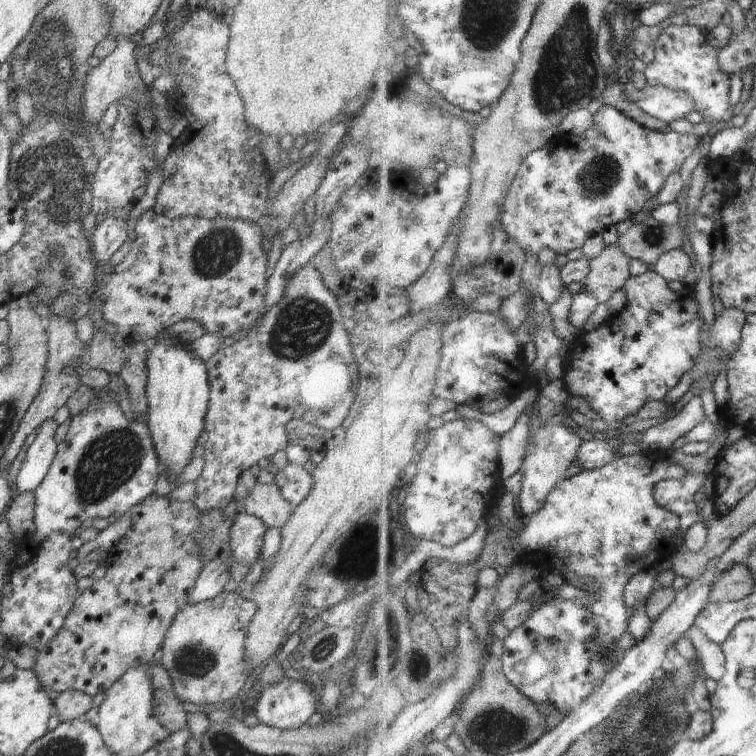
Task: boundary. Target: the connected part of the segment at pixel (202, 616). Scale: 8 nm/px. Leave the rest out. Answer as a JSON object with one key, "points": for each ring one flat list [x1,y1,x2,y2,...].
{"points":[[222,591,214,598,188,603,175,616,160,648,160,664,169,672,180,700,192,704,216,704,235,700,252,672,244,658,245,636,256,612,254,601,234,591]]}

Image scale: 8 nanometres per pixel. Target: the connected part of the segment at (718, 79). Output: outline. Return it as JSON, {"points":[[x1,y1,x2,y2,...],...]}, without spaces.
{"points":[[666,24,665,31,657,42,657,57,646,69,645,76,652,86,665,86,692,95,699,102,699,110,706,114,706,122,714,126,718,122,734,120,739,109,730,102,730,75,723,70,719,51,708,43,708,33,695,25,689,27]]}

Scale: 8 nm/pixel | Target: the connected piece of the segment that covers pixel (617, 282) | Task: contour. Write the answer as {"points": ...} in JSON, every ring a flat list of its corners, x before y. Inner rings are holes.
{"points":[[618,243,605,247,599,257,591,260,586,290,596,294,601,303,608,302,633,277,633,260]]}

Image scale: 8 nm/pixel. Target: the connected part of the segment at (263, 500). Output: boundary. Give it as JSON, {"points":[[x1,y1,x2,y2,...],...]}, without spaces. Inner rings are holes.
{"points":[[274,482,256,483,244,499,244,513,258,517,266,527,282,528,290,518,291,504,282,496]]}

